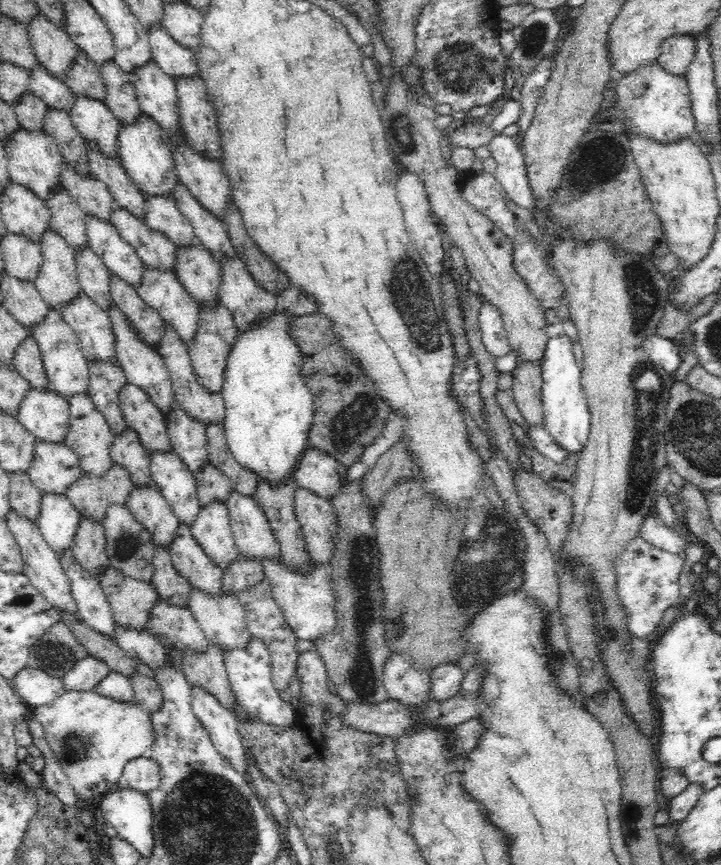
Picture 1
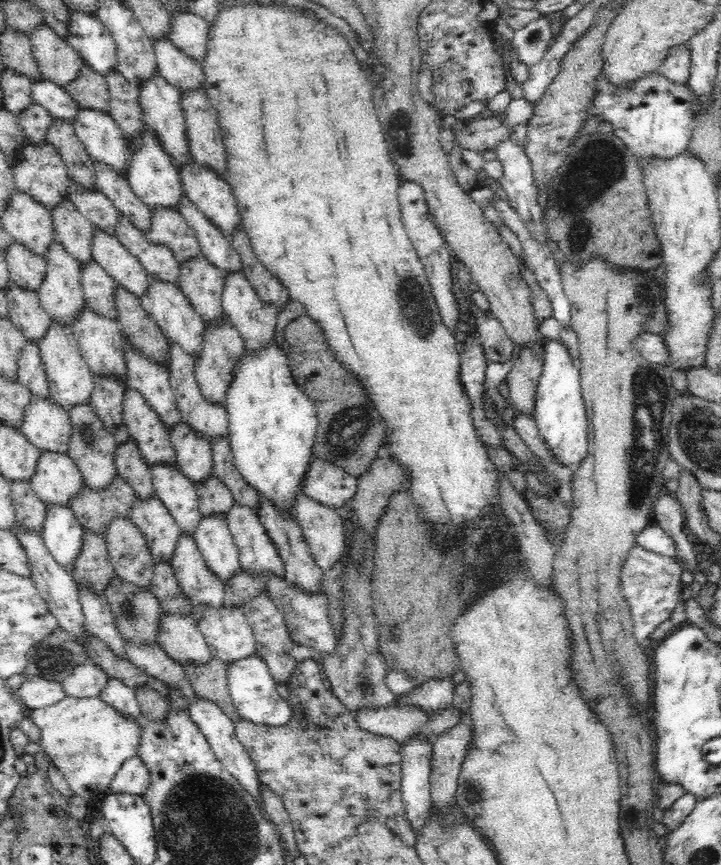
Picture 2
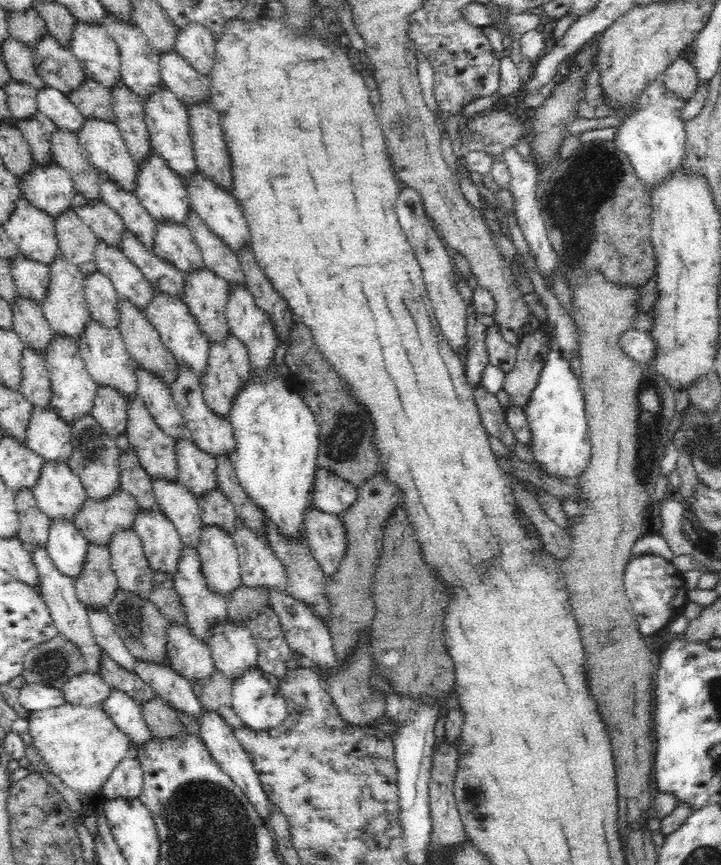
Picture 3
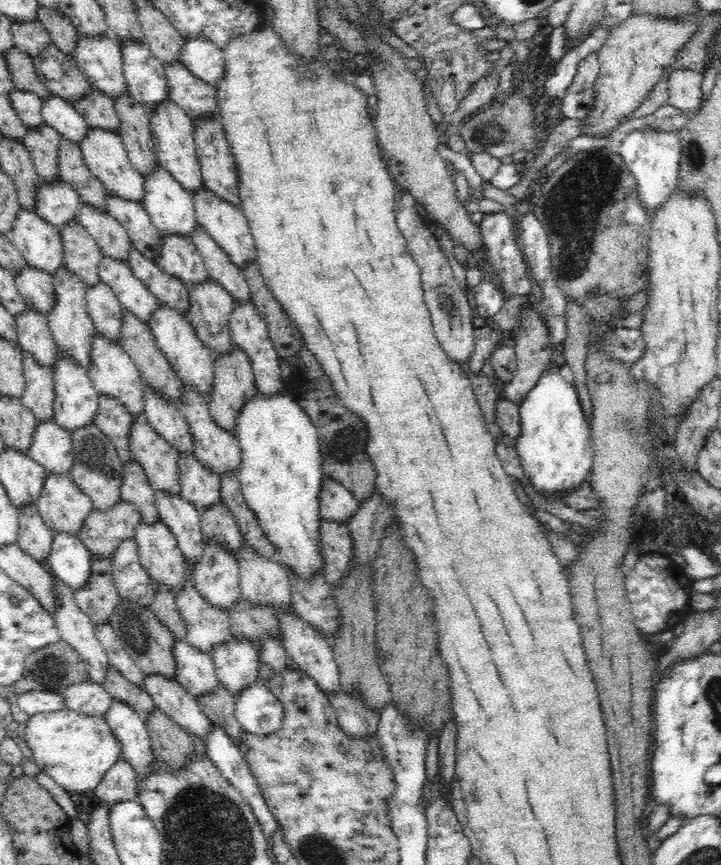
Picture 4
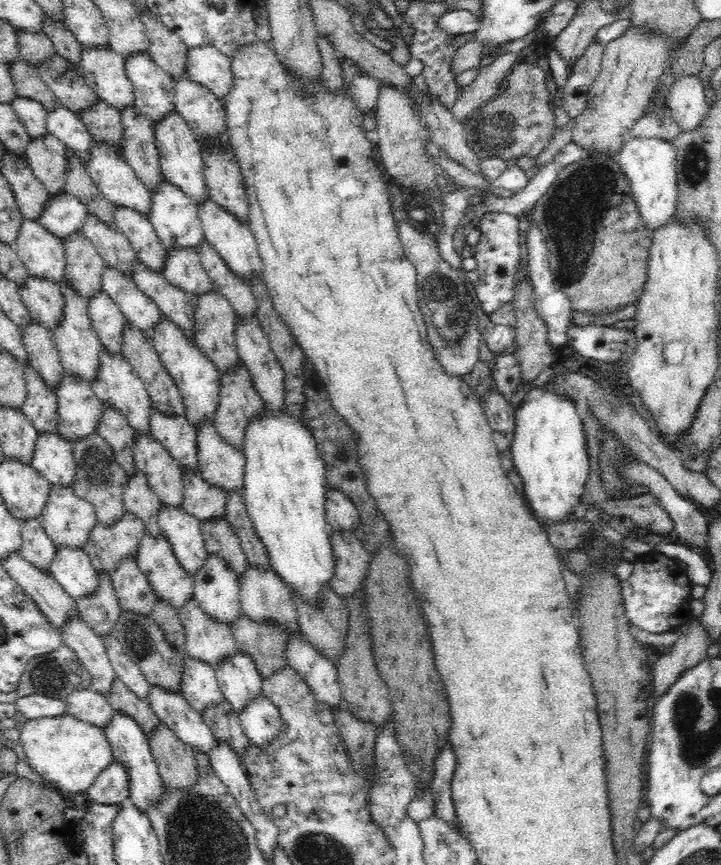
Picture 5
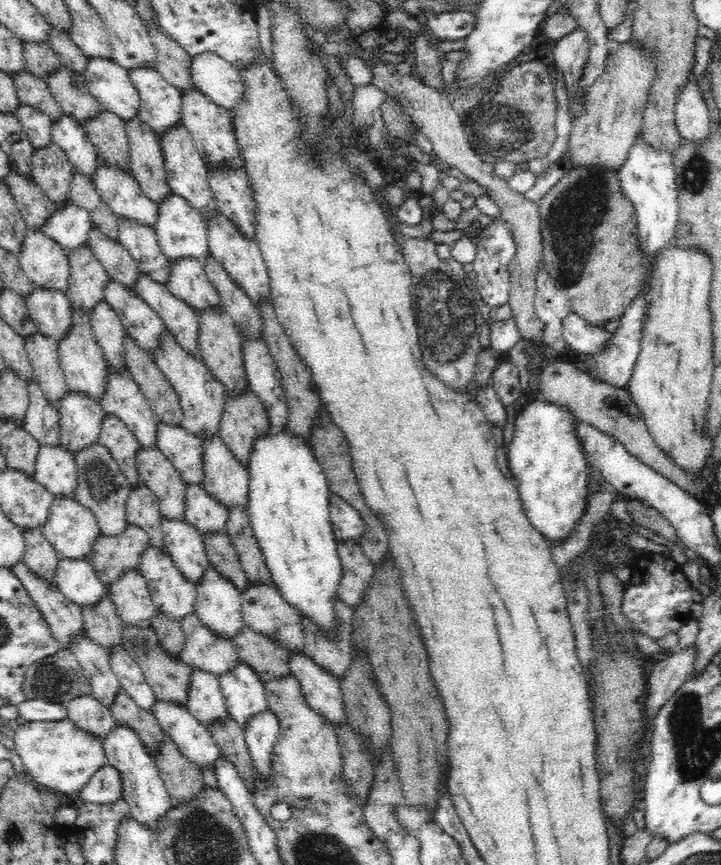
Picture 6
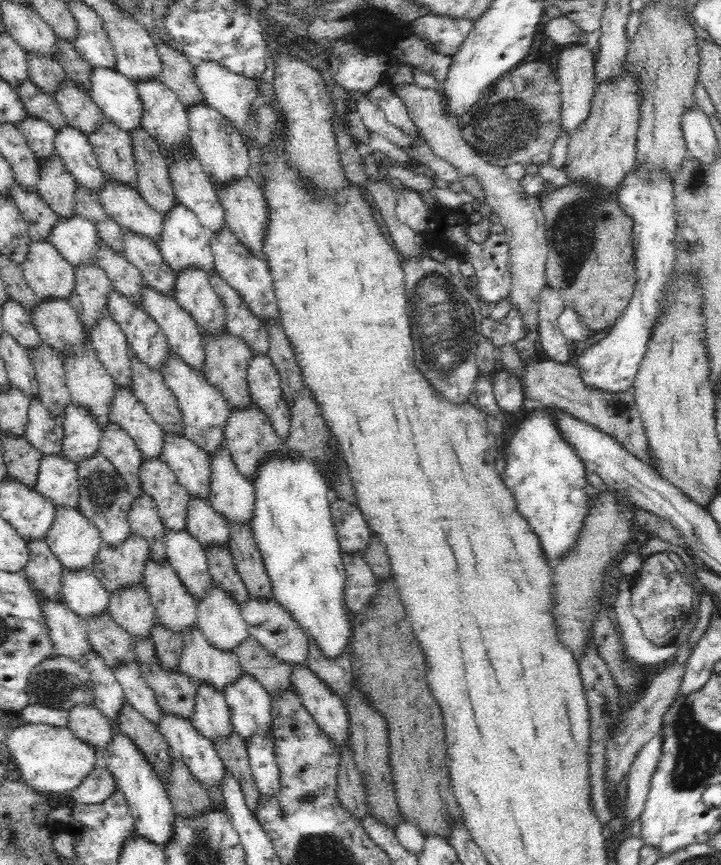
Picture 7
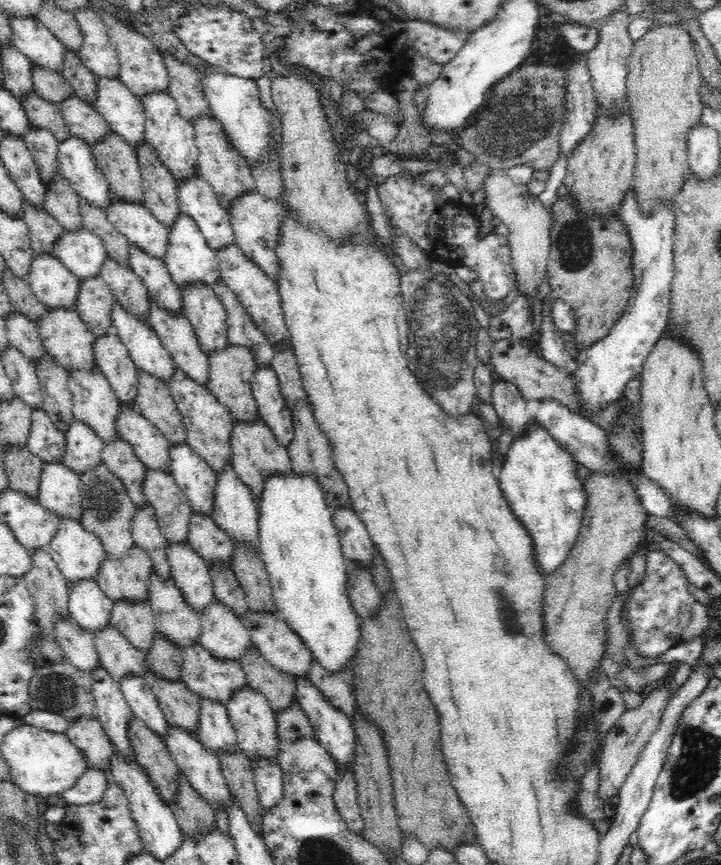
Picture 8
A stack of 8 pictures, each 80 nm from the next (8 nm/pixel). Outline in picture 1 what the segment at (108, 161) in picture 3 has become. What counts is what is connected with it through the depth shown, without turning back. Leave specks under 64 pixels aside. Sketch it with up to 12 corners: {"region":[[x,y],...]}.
{"region":[[75,96],[68,112],[84,140],[119,159],[121,122],[105,102]]}

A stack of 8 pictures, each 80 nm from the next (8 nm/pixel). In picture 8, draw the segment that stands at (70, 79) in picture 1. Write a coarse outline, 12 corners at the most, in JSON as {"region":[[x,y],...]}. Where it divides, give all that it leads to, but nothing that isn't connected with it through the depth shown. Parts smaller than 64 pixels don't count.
{"region":[[108,128],[91,149],[114,199],[142,204],[134,147]]}

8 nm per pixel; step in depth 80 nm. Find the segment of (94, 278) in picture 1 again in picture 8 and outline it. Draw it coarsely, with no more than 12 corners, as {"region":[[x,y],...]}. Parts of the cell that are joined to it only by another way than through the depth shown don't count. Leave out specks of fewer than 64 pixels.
{"region":[[115,331],[95,338],[95,364],[135,408],[138,368]]}

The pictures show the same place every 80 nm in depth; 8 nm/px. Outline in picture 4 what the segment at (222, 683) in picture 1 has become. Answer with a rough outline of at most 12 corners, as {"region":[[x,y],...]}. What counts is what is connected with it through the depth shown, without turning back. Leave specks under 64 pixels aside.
{"region":[[224,685],[197,701],[212,726],[239,746],[245,730]]}

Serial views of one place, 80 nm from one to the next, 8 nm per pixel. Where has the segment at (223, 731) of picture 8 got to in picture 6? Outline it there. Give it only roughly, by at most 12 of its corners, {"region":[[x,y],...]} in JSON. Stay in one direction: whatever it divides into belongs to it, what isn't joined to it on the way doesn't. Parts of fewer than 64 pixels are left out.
{"region":[[193,670],[185,707],[209,728],[229,713],[218,678]]}

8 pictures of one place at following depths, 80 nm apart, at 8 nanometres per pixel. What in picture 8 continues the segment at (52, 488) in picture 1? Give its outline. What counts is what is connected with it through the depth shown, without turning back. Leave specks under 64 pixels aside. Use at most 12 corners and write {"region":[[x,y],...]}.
{"region":[[59,518],[48,552],[69,586],[107,556],[79,520]]}

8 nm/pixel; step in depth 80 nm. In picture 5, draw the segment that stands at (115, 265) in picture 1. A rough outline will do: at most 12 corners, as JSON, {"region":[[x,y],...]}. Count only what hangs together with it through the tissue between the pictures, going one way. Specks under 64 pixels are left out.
{"region":[[105,265],[103,291],[150,336],[160,307],[130,275]]}

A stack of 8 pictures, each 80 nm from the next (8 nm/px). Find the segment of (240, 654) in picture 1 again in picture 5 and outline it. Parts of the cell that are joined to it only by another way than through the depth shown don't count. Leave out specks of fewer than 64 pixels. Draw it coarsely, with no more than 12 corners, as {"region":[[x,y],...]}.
{"region":[[264,693],[238,716],[254,747],[274,740],[280,709]]}

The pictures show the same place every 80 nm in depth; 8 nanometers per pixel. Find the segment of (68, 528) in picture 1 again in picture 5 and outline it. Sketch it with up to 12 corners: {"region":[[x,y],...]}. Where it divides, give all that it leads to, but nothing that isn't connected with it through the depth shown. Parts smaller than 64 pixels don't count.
{"region":[[57,548],[50,574],[75,600],[92,596],[98,572],[81,548]]}

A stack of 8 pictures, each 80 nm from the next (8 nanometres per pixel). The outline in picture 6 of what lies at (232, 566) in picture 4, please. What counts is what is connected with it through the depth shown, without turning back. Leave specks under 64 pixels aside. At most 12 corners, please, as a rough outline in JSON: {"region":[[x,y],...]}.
{"region":[[210,565],[195,611],[216,635],[246,625],[241,591]]}

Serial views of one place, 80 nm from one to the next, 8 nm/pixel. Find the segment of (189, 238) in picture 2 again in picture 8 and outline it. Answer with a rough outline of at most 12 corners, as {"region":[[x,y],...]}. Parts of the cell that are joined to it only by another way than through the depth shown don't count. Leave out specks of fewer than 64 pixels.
{"region":[[181,288],[184,316],[207,355],[230,345],[227,312],[213,288]]}

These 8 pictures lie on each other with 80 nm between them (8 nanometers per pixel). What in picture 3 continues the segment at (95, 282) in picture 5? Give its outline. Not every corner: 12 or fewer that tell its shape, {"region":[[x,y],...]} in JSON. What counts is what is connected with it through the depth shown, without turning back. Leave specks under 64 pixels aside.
{"region":[[70,207],[55,218],[59,250],[84,276],[98,237]]}

